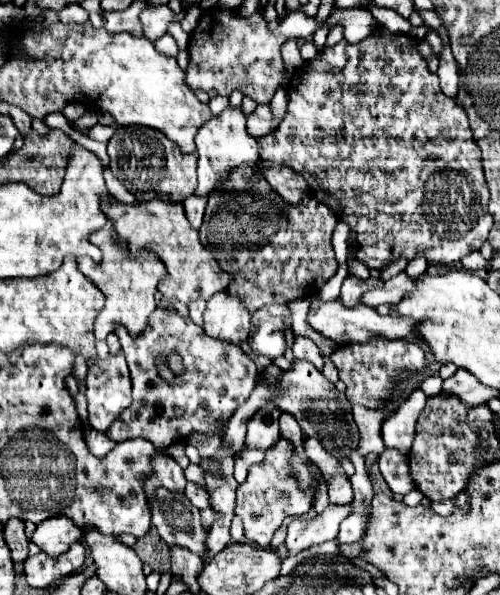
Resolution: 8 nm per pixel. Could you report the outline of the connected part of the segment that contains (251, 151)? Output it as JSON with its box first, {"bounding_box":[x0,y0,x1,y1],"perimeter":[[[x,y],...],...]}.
{"bounding_box":[195,106,259,196],"perimeter":[[[227,106],[219,116],[213,116],[209,122],[205,122],[199,128],[195,142],[197,142],[197,152],[199,152],[199,160],[197,160],[199,184],[195,192],[197,196],[207,196],[215,188],[217,176],[223,170],[237,168],[245,162],[259,162],[259,140],[247,132],[247,116],[243,108]]]}

